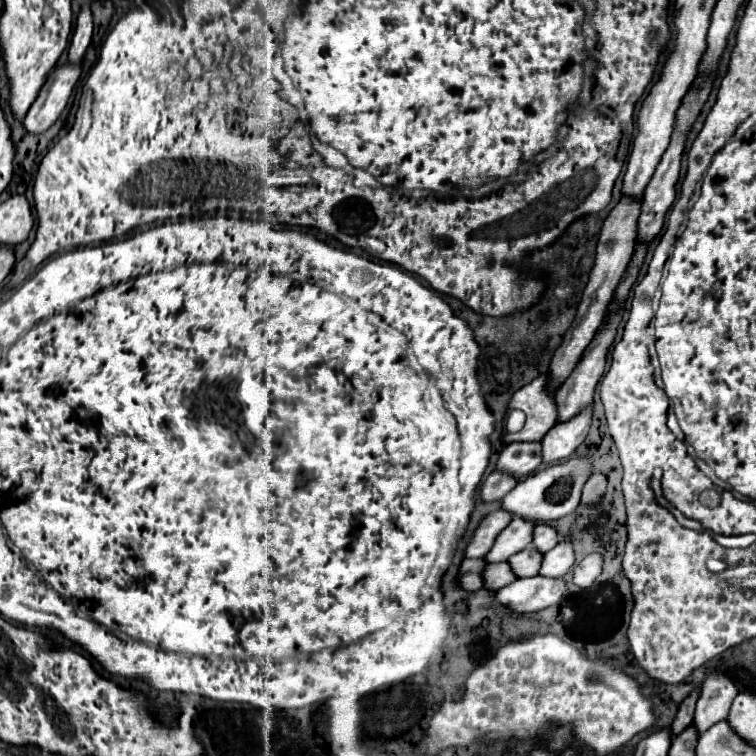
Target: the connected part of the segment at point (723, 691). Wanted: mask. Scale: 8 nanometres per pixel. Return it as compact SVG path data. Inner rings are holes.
M712 670L706 674L702 684L702 696L696 704L696 716L694 724L698 726L698 734L706 732L712 724L724 720L728 716L732 698L738 694L738 688L726 674L718 674L718 670Z

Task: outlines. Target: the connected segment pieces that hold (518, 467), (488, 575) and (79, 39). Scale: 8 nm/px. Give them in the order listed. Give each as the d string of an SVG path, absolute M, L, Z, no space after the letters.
M512 442L502 450L498 458L498 470L504 470L516 478L526 478L540 466L542 466L540 442L526 442L526 444Z
M500 562L500 564L488 564L484 570L484 580L486 580L486 588L488 590L500 590L502 586L508 586L510 582L518 580L516 574L512 574L510 564L508 562Z
M82 6L80 16L76 20L74 36L72 36L72 42L70 42L70 50L68 50L68 60L70 62L76 62L84 56L84 52L90 46L90 40L92 40L92 30L94 30L92 12L90 12L90 8Z

